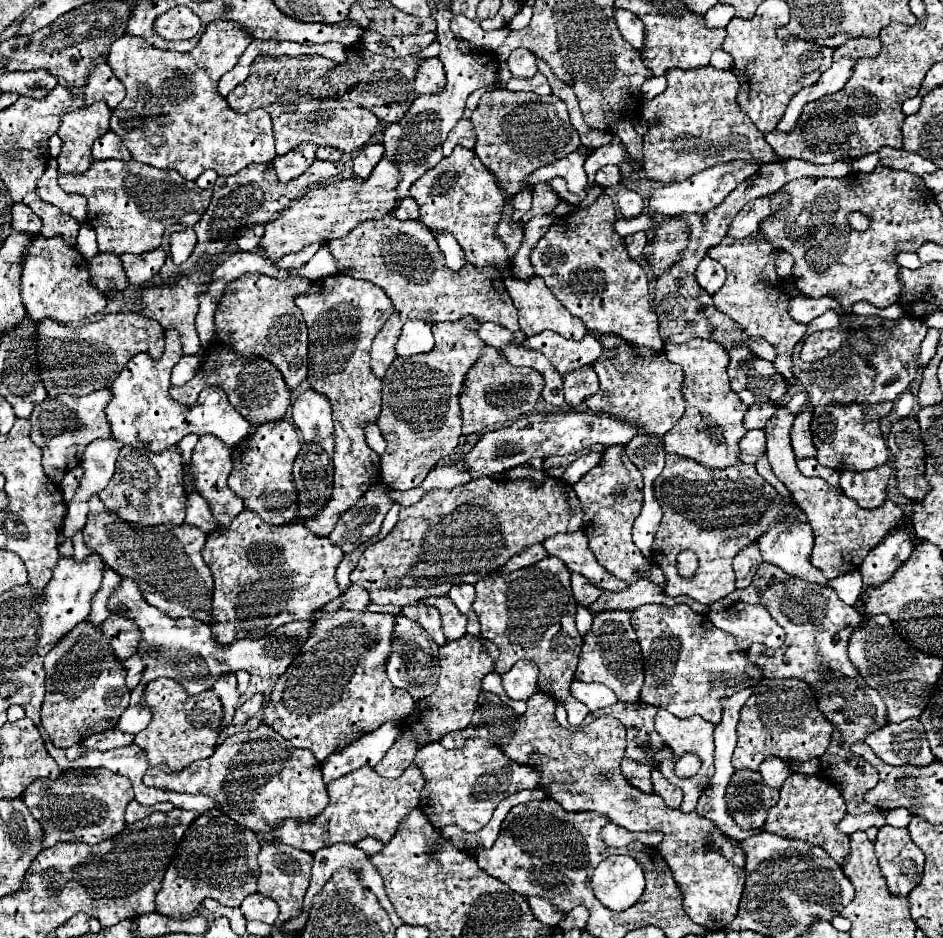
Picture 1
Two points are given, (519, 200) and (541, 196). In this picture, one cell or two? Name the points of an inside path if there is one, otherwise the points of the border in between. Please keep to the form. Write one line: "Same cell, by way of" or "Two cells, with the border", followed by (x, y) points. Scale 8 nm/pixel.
Two cells, with the border (521, 222), (522, 217), (531, 209), (532, 194), (530, 189)

